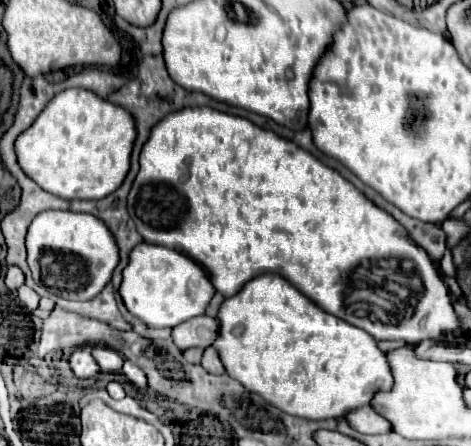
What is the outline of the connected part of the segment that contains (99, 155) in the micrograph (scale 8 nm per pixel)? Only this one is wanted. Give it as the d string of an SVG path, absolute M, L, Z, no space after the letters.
M84 88L58 92L36 120L16 138L20 168L46 192L66 200L98 200L122 184L130 168L134 120L124 108Z

